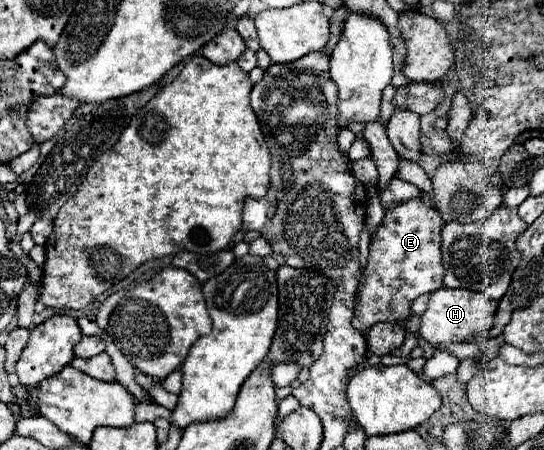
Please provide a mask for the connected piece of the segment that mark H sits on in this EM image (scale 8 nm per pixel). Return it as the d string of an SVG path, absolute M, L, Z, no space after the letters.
M438 289L430 295L428 309L420 315L420 337L430 345L450 343L450 341L466 341L470 335L484 333L492 327L496 313L496 301L480 295L478 291L468 289Z

